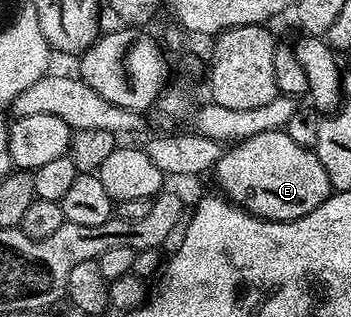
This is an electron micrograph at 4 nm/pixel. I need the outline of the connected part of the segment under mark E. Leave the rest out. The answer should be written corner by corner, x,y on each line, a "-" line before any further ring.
280,129
264,131
264,135
252,135
252,139
231,144
214,164
213,177
222,188
219,189
221,196
265,221
300,219
320,207
332,192
328,171
324,171
324,163
320,163
317,152
292,143

